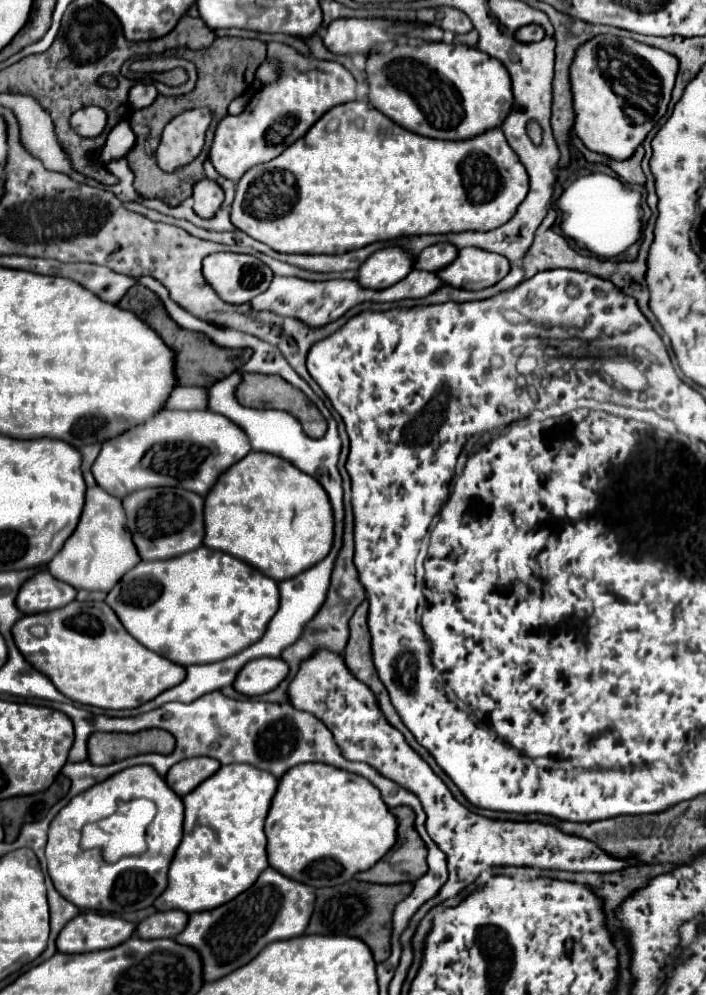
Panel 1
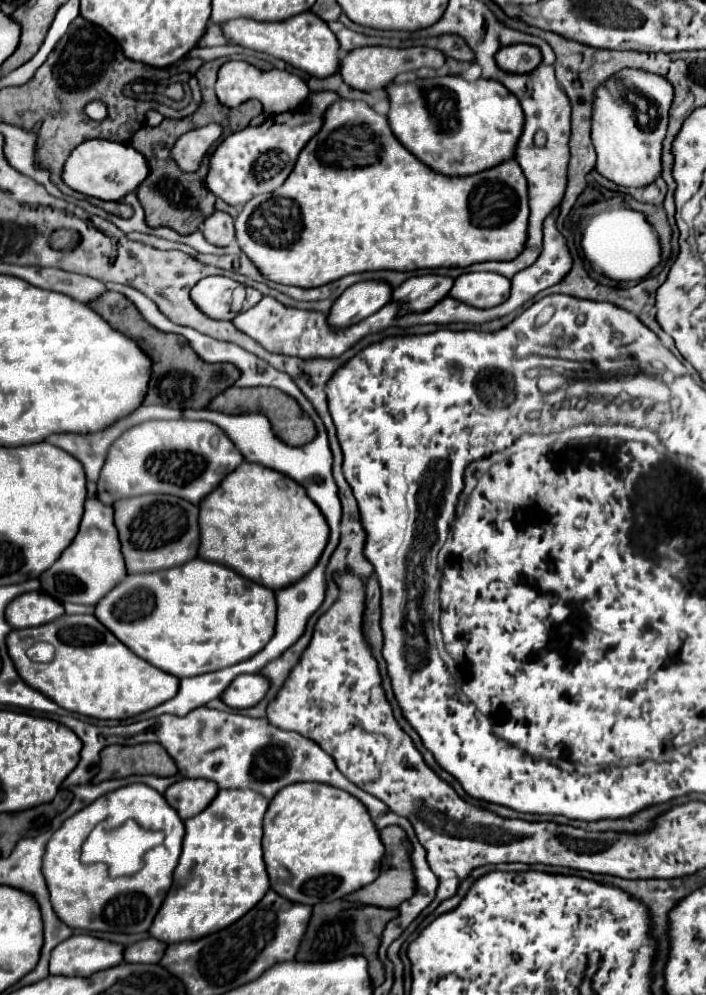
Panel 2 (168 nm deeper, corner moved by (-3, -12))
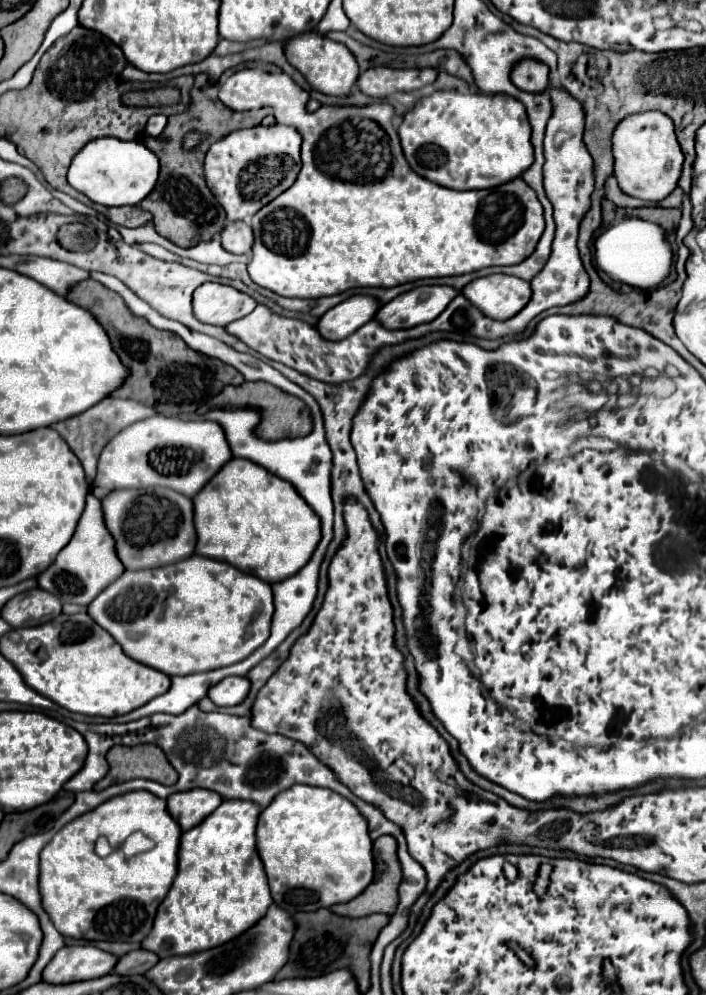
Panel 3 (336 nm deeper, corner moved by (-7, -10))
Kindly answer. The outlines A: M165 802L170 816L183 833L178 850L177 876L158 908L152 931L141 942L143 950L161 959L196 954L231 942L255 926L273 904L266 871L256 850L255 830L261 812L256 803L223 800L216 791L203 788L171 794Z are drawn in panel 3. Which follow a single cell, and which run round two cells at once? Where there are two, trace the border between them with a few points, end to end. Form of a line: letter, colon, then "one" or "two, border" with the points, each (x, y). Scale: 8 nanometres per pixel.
A: two, border (223, 800), (203, 820), (183, 833)

